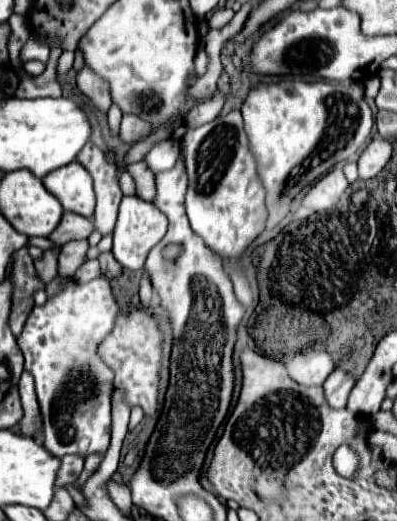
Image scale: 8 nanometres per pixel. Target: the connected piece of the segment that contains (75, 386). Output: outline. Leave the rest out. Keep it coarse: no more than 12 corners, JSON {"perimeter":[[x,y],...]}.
{"perimeter":[[105,278],[29,314],[17,342],[53,456],[103,454],[119,304]]}

